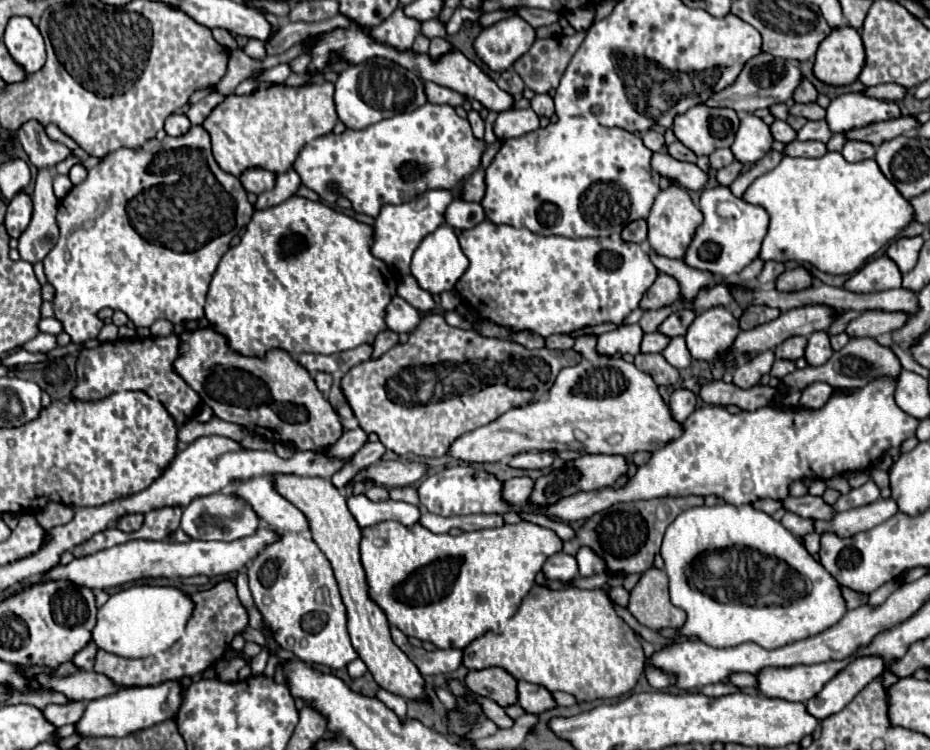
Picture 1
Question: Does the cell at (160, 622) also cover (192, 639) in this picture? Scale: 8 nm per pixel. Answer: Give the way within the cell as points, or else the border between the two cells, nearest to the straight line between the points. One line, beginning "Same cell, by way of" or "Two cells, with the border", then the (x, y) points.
Two cells, with the border (159, 653), (167, 651), (176, 641), (182, 638), (194, 609)

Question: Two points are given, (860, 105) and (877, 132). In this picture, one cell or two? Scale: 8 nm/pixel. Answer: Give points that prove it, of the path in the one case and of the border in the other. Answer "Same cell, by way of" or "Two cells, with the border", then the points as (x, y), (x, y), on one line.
Two cells, with the border (844, 134), (846, 131), (850, 131), (850, 129), (859, 129), (872, 123), (898, 119), (901, 116)

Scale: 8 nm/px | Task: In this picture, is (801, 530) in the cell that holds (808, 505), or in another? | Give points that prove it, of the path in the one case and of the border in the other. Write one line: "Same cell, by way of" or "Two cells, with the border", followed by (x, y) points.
Two cells, with the border (785, 512), (795, 513), (800, 517), (815, 520)

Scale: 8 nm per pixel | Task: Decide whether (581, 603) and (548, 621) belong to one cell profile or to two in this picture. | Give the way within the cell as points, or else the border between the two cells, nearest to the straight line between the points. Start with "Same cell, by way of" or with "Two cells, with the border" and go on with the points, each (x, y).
Same cell, by way of (570, 614), (556, 629)

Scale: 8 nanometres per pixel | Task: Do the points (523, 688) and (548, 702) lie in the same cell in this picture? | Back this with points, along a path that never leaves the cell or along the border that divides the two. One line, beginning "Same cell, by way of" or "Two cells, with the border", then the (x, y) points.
Same cell, by way of (536, 701)

